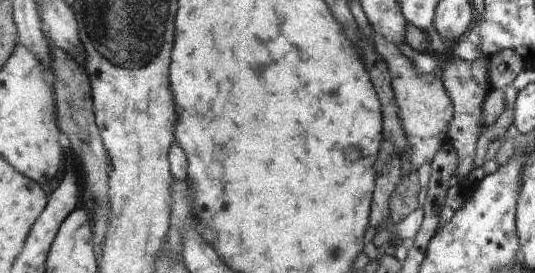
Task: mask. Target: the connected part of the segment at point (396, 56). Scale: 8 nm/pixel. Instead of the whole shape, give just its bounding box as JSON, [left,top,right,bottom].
[371,27,454,168]

